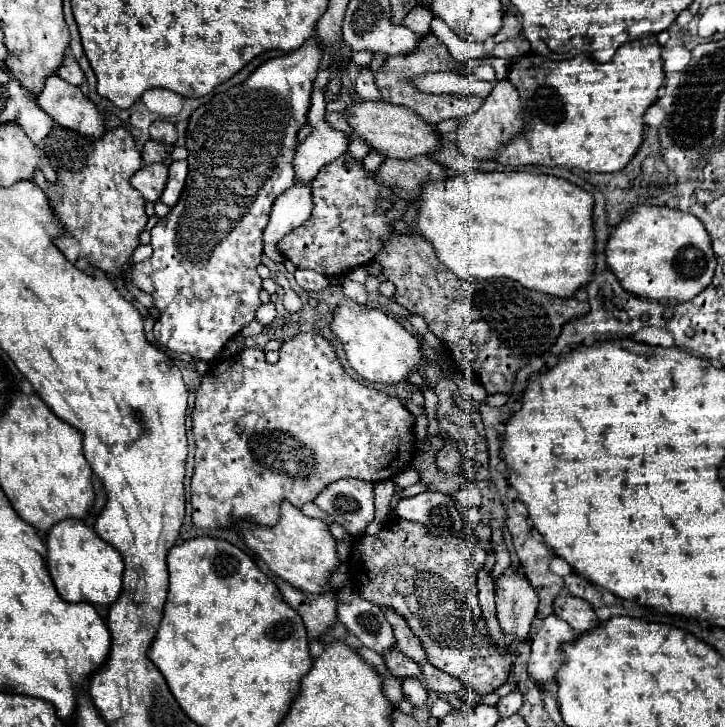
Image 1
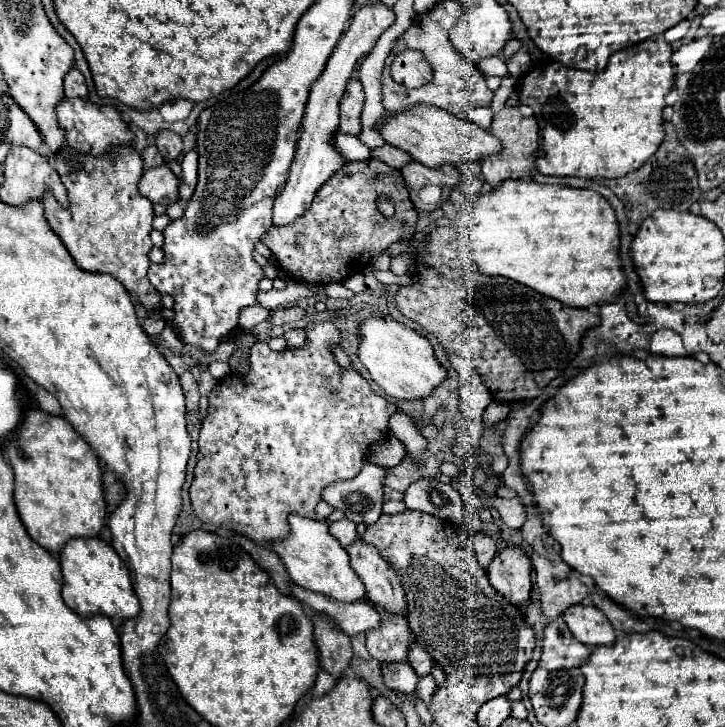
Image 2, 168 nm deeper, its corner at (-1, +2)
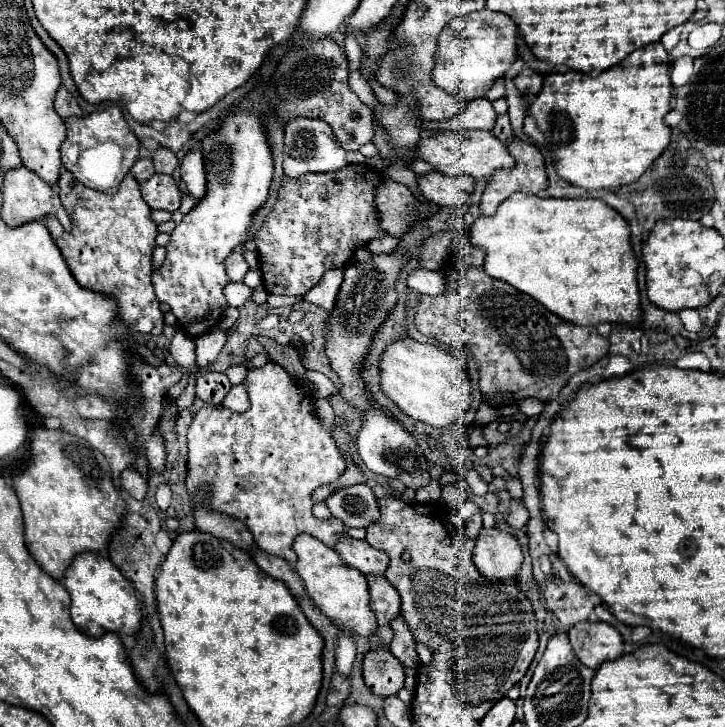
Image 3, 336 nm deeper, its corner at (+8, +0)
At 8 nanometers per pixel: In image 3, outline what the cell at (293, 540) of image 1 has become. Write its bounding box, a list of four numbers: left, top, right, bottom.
[294,534,378,638]

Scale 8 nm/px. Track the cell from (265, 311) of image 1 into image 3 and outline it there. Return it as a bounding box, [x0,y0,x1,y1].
[224,282,252,306]

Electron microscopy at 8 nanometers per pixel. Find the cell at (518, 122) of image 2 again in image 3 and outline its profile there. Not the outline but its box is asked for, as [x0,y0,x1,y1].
[480,138,548,216]

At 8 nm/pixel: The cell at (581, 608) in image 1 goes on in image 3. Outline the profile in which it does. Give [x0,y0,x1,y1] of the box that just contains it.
[568,622,624,670]

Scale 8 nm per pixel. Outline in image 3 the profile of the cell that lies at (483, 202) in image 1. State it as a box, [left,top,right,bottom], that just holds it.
[472,192,642,328]

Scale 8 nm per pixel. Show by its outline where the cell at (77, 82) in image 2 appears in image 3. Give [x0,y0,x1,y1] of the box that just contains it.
[54,88,84,120]

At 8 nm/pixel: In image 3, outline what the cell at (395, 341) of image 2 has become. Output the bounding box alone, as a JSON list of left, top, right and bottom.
[380,338,472,428]

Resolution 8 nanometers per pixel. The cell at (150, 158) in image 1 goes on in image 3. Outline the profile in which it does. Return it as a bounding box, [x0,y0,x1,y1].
[132,158,154,184]

